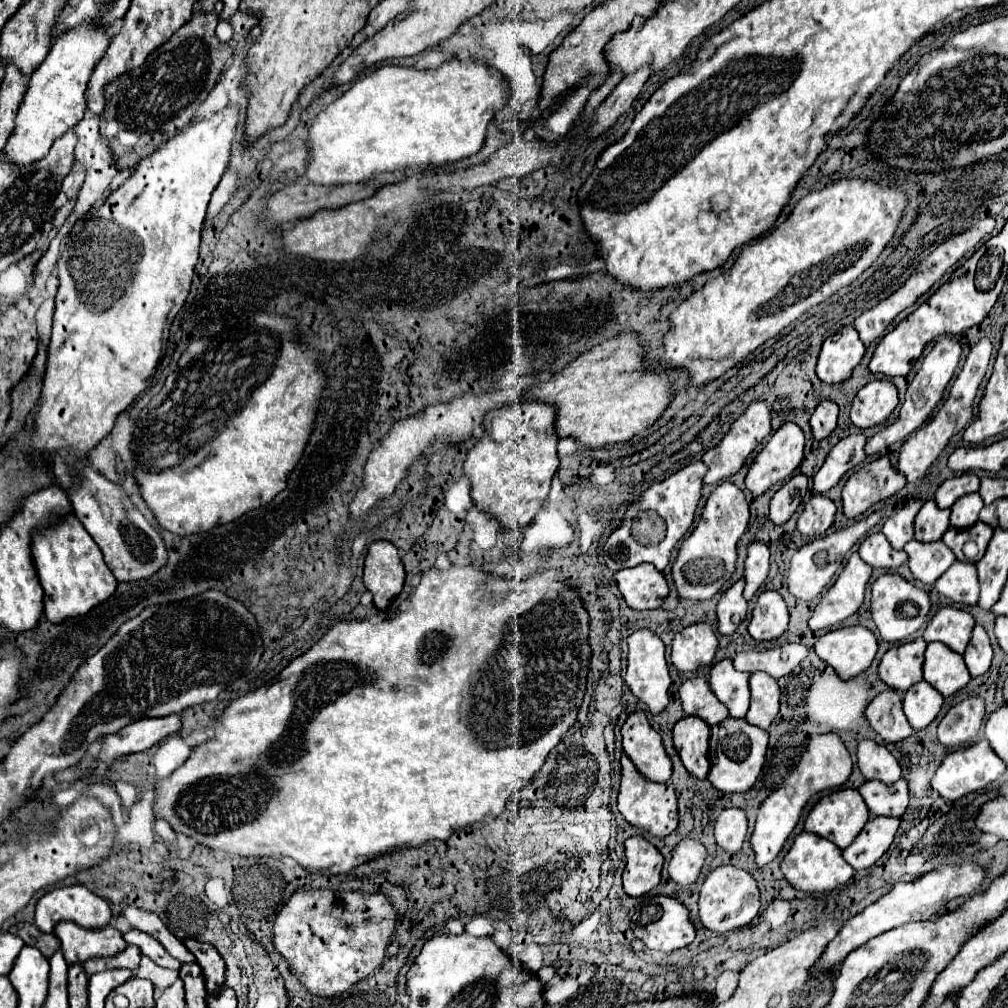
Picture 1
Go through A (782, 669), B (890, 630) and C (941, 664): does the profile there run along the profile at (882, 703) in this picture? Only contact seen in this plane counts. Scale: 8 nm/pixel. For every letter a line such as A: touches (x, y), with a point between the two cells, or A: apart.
A: apart
B: apart
C: apart

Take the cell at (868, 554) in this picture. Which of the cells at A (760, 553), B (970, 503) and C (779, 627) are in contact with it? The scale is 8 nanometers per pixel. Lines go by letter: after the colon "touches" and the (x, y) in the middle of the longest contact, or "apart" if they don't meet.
A: apart
B: apart
C: apart

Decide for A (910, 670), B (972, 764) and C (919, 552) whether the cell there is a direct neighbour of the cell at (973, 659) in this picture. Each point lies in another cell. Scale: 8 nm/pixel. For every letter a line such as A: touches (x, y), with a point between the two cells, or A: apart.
A: apart
B: apart
C: apart

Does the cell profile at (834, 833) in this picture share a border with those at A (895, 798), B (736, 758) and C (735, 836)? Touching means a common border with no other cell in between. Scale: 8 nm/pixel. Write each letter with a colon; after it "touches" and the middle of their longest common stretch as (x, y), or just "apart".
A: touches (864, 800)
B: apart
C: apart

